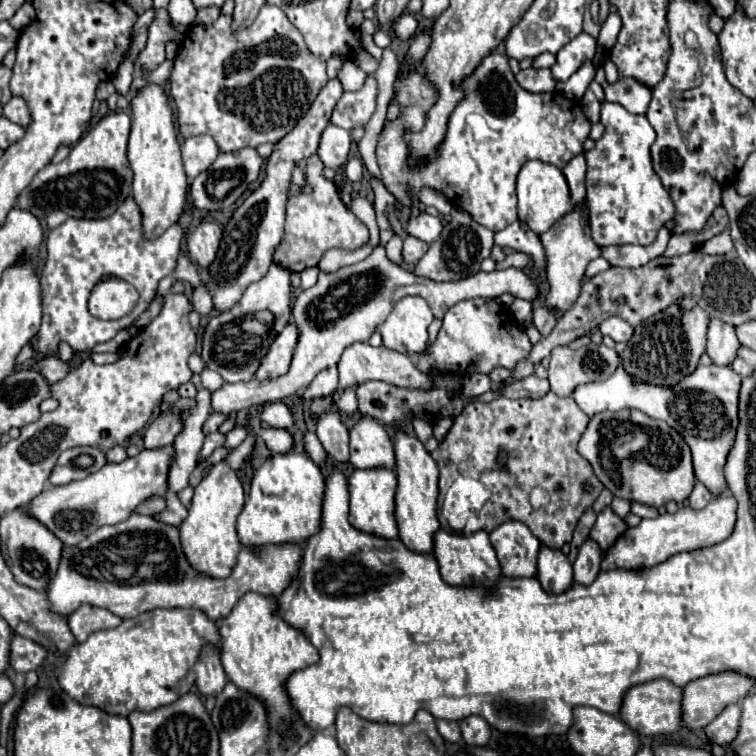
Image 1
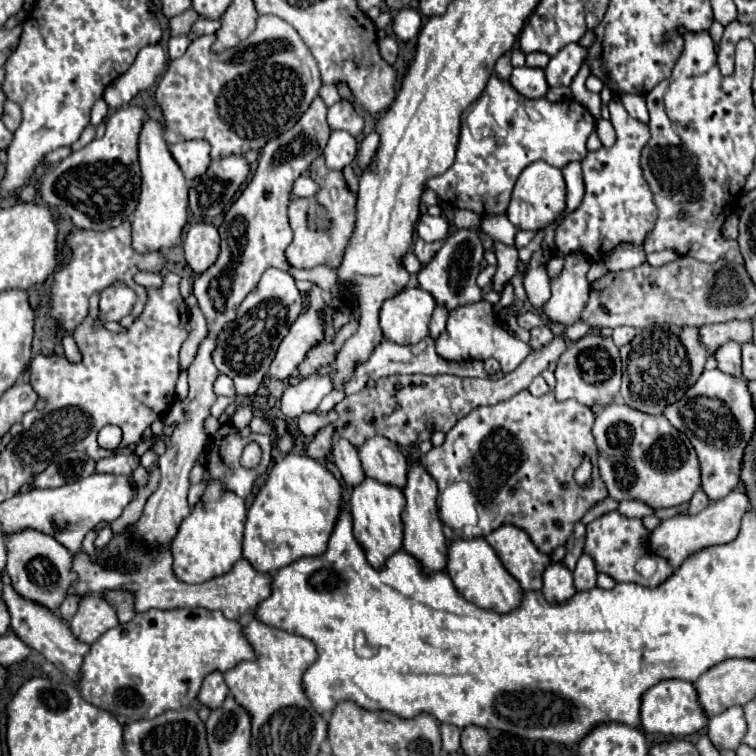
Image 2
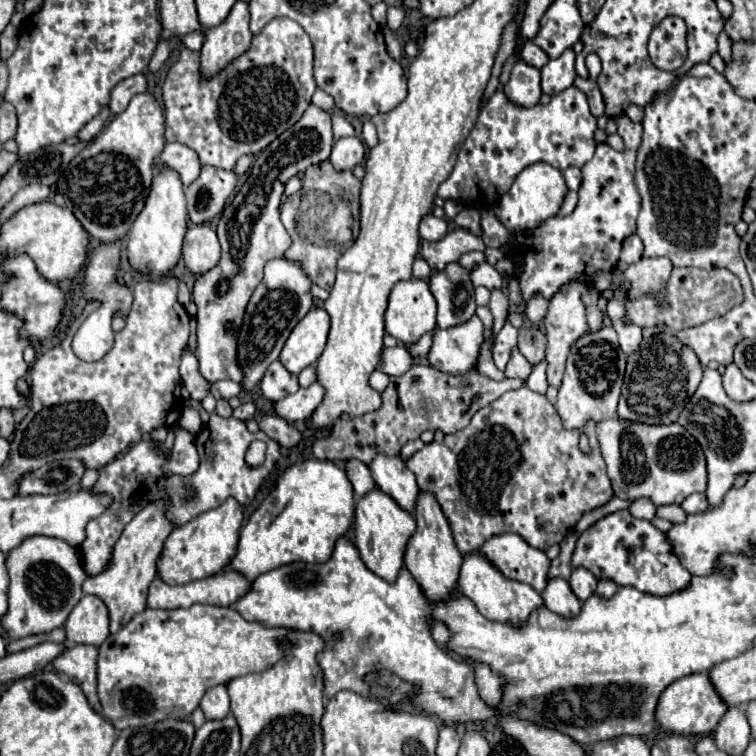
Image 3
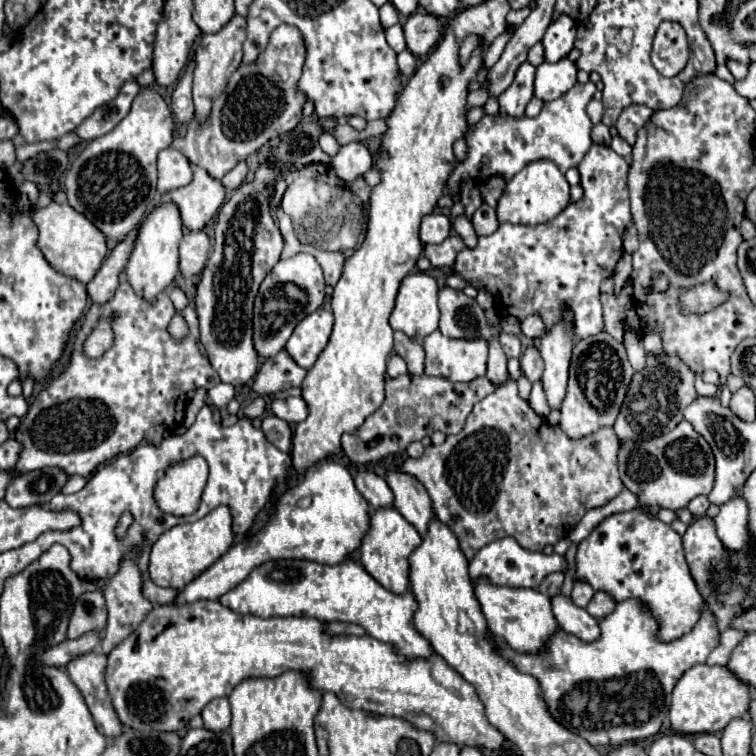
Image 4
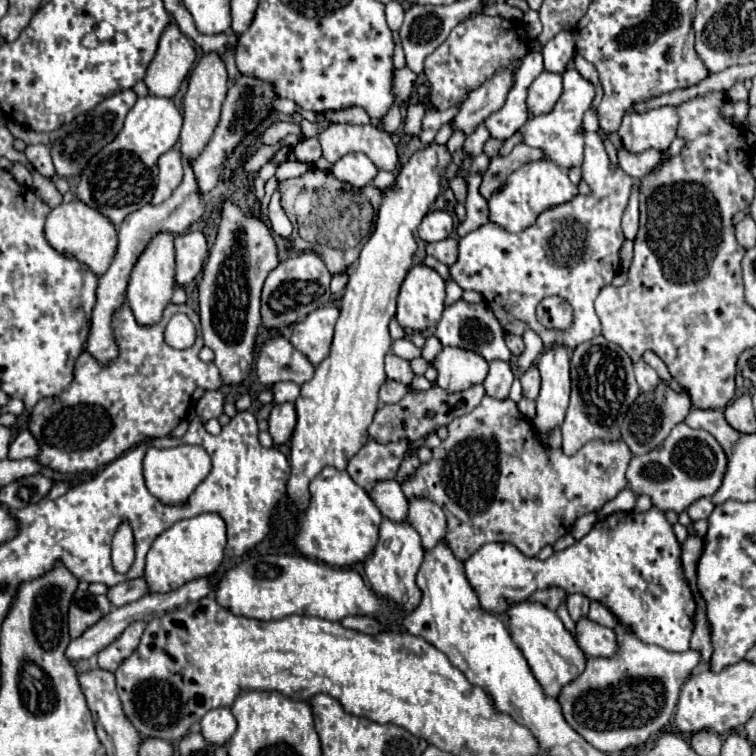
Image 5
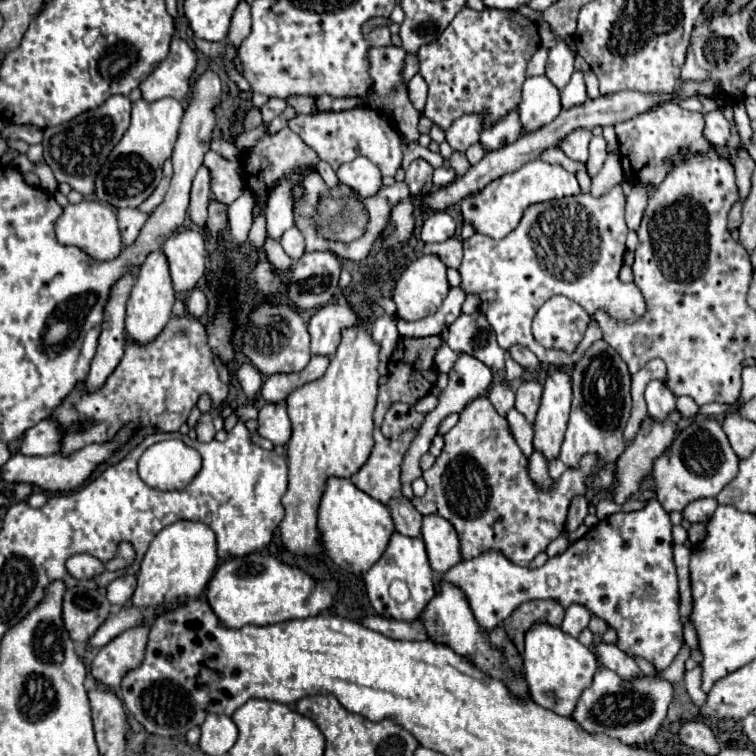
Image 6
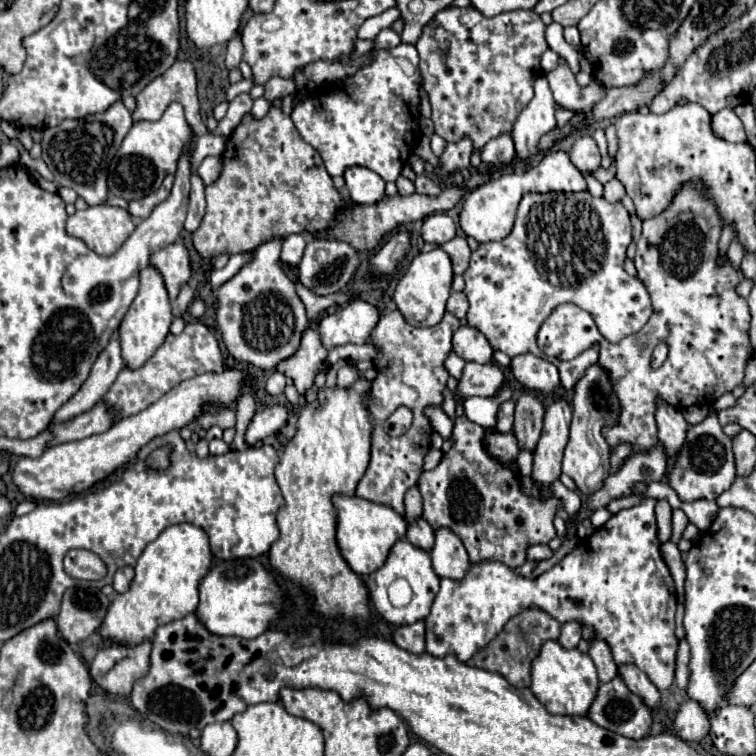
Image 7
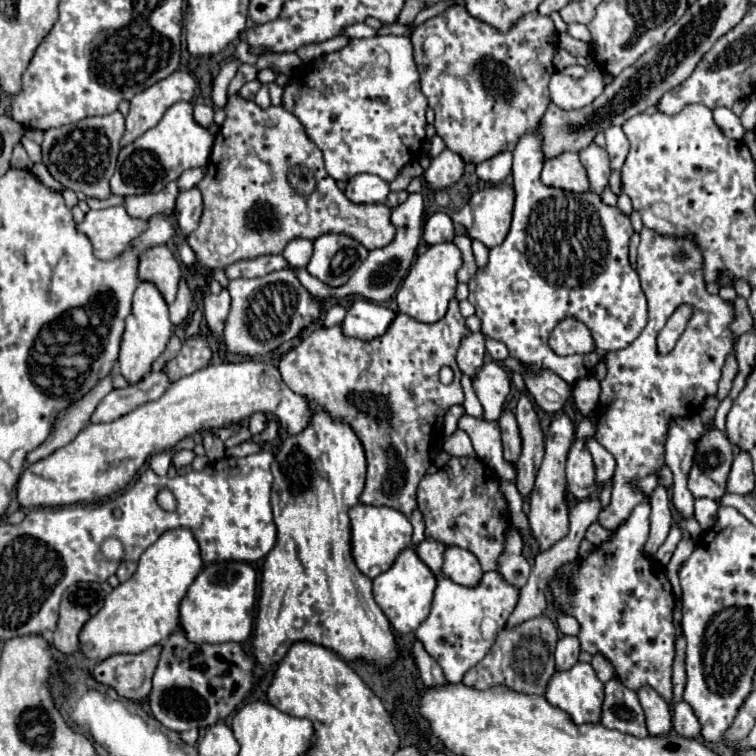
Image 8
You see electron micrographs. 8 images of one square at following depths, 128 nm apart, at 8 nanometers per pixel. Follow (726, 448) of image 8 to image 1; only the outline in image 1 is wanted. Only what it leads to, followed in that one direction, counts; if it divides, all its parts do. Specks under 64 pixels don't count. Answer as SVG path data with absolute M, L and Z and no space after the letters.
M624 408L618 412L606 410L606 412L592 416L578 444L578 452L592 464L592 470L598 476L598 480L614 496L630 500L630 502L640 502L640 504L654 506L654 508L666 506L672 500L684 502L690 496L694 482L696 482L694 468L692 468L692 454L684 438L674 428L670 428L664 420L656 420L640 410L632 410L632 408Z

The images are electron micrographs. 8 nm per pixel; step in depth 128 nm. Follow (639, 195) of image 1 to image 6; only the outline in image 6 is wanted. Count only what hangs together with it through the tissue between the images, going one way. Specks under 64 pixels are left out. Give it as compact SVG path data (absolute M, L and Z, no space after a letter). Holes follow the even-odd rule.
M593 136L589 144L588 162L586 162L588 174L596 176L604 164L604 160L606 160L606 142L604 142L604 138ZM622 184L599 198L578 194L548 200L528 206L518 228L502 240L480 234L464 240L464 260L458 268L462 290L480 296L480 314L484 314L494 328L500 348L508 352L514 344L522 344L546 366L572 368L588 348L580 346L568 356L560 350L540 348L532 336L532 318L540 306L556 294L578 302L588 314L602 308L618 322L636 322L644 316L646 300L640 288L620 282L618 276L628 236L624 202Z

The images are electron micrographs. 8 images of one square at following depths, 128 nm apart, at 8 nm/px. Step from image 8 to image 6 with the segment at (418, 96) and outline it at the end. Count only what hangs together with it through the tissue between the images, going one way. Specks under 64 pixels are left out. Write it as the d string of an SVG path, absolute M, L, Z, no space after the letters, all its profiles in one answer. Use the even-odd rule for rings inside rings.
M406 54L404 58L404 66L402 66L402 82L408 84L412 80L412 76L420 70L420 64L418 64L418 56L416 54ZM352 108L352 110L316 110L314 114L296 114L288 120L292 132L296 132L316 154L320 160L328 162L334 170L338 170L344 162L354 160L356 156L364 156L374 162L382 176L394 176L402 162L402 136L394 128L392 118L384 110L372 108Z

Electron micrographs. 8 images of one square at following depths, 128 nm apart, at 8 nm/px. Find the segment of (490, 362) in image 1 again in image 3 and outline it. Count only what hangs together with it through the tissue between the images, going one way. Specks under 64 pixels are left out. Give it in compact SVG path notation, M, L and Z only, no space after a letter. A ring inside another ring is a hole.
M472 316L468 324L460 324L456 328L436 327L428 362L440 372L464 376L470 370L476 370L482 342L484 324L478 316ZM516 350L510 358L510 362L506 365L505 376L508 378L520 378L520 380L526 380L528 374L530 374L532 366L528 364L528 360L524 360L524 356L520 356L520 352Z

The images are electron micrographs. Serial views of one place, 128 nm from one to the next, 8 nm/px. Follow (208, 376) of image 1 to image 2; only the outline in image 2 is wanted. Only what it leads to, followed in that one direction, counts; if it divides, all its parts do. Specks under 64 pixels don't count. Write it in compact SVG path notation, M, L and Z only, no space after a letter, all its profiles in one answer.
M220 374L218 380L216 380L216 384L214 384L214 394L216 396L236 396L236 390L234 390L232 380L228 376Z

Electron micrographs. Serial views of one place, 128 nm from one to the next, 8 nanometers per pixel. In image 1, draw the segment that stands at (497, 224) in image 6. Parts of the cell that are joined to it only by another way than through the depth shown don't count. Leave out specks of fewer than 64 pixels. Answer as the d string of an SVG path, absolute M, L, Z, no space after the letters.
M530 160L522 166L516 182L516 194L518 194L518 218L536 234L550 230L570 210L570 192L562 170L542 160Z

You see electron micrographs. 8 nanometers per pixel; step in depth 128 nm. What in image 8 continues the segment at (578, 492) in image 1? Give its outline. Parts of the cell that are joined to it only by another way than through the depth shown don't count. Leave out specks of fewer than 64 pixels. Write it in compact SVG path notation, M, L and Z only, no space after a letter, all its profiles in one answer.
M452 458L442 470L436 474L426 474L418 488L418 510L426 522L426 538L442 542L444 546L458 546L470 550L478 560L484 572L496 570L496 558L504 548L504 532L510 526L510 512L506 500L498 488L498 476L486 464L468 458Z

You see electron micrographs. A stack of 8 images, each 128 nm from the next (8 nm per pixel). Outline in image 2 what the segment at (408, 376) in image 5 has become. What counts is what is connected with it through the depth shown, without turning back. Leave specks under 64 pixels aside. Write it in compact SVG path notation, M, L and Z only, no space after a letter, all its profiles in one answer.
M426 336L424 340L420 340L418 344L396 344L396 342L390 342L390 340L382 340L376 350L372 352L370 360L366 364L362 364L356 374L352 376L352 380L346 384L344 390L332 390L318 406L318 412L322 414L328 414L344 396L348 394L356 394L364 388L366 380L372 378L372 380L378 380L382 376L392 376L392 374L454 374L454 376L478 376L478 378L490 378L490 380L496 380L498 374L488 374L484 370L484 360L468 360L468 362L448 362L448 360L442 360L436 350L434 350L434 340L430 336Z

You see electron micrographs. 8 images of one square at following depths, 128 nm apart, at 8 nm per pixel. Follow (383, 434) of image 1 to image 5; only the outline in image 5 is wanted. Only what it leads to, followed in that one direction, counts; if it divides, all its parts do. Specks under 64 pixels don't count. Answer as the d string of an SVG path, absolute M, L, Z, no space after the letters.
M424 498L410 500L408 522L420 534L424 550L432 550L438 546L440 540L446 540L446 532L448 532L446 516L442 508L432 504L430 500L424 500Z

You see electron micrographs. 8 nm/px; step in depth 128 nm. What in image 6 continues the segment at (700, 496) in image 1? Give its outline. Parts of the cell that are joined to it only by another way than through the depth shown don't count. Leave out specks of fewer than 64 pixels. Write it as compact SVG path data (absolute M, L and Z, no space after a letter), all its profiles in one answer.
M700 498L700 500L690 502L690 504L682 510L682 516L684 516L686 520L690 520L692 524L696 524L696 522L706 524L706 522L712 518L716 506L718 506L718 502L716 502L714 498Z

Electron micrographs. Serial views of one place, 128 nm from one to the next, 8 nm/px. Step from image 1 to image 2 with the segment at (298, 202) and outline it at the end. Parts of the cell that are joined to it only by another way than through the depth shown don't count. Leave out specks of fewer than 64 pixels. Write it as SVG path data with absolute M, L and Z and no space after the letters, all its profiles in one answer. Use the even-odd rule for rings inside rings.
M316 158L310 166L310 174L312 178L320 184L320 194L316 194L312 200L308 198L294 198L290 200L288 204L288 216L290 216L290 226L292 226L292 232L294 232L294 240L290 244L290 248L286 250L286 258L290 262L290 266L294 268L304 268L304 270L312 270L316 266L330 266L330 268L336 268L344 256L344 248L350 240L350 234L352 234L352 228L354 228L354 206L356 206L356 194L348 188L342 172L334 172L334 170L328 170L326 164L324 164L324 158ZM314 204L322 204L328 212L330 212L330 220L332 220L332 226L326 230L326 232L312 232L308 228L308 210L314 206Z

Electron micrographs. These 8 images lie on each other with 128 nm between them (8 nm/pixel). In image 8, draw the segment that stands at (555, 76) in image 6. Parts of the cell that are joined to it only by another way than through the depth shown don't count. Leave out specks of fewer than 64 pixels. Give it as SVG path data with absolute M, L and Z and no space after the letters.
M556 72L550 80L550 98L562 110L578 110L588 106L604 90L602 72L588 72L582 80L574 80Z

